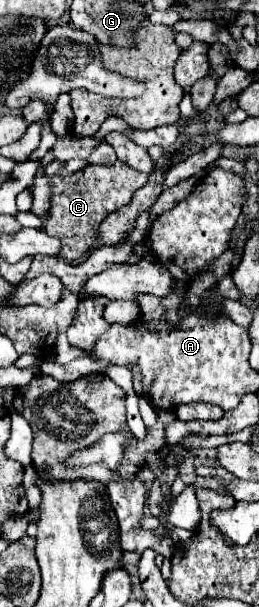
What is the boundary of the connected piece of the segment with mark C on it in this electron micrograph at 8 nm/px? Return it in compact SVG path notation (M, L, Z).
M116 160L110 166L88 164L86 168L74 172L72 176L54 174L54 176L46 176L46 180L50 186L50 200L52 200L50 218L46 222L46 234L60 238L62 242L58 254L60 258L68 262L76 262L92 248L92 242L96 238L96 226L100 226L100 222L108 214L126 206L132 200L134 192L148 182L148 174L138 172L128 164Z

